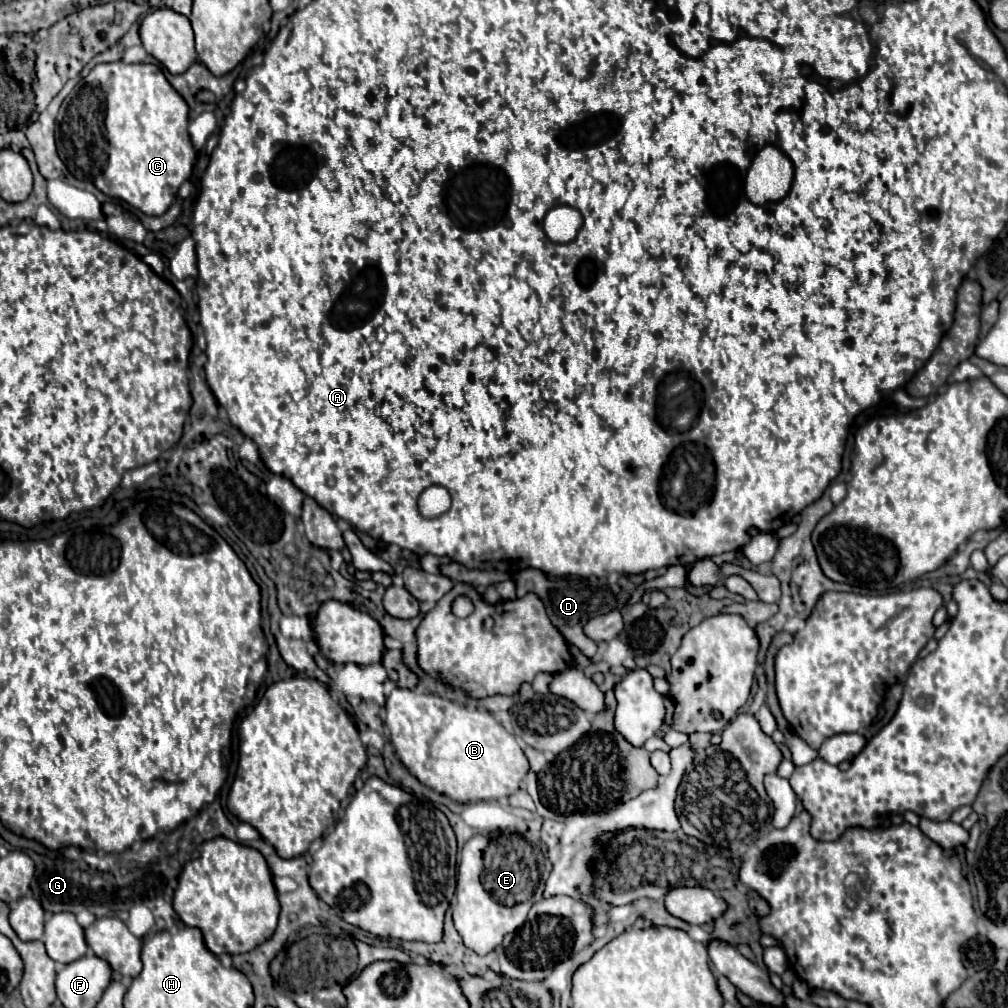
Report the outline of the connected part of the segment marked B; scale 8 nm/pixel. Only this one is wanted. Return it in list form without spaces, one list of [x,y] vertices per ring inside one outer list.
[[[394,688],[386,698],[386,726],[390,730],[390,742],[402,760],[402,764],[414,774],[424,786],[446,794],[456,802],[478,802],[498,800],[514,794],[520,788],[520,780],[528,772],[528,760],[518,746],[516,738],[494,718],[488,710],[470,710],[452,700],[440,698],[438,694],[418,694],[410,688]]]

